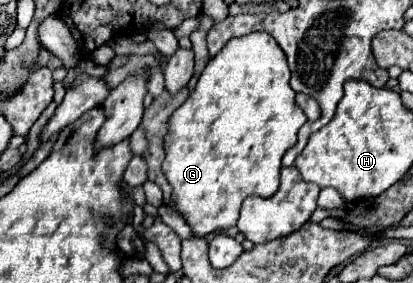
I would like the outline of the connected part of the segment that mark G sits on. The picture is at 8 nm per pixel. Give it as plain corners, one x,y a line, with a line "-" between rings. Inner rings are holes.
252,32
248,36
242,36
240,40
230,40
226,46
224,46
224,52
220,52
218,56
214,56
204,72
200,74
198,78
198,84
196,88
190,92
190,96
186,98
186,102
172,114
172,118
168,120
168,132
164,136
164,162
162,162
162,172
168,180
168,184
172,186
172,196
170,196
170,202
174,204
176,212
186,220
186,224
190,226
192,230
192,236
194,238
204,238
206,234
214,232
214,230
220,230
220,228
230,228
230,226
236,226
236,220
238,220
238,214
240,214
240,204
244,202
246,196
262,196
262,198
270,198
272,194
278,192
280,188
280,160
284,156
284,152
296,144
296,134
298,130
302,128
302,124
306,122
306,116
304,112
300,112
300,108
294,106
294,96
296,92
292,92
290,84
290,70
288,70
288,64
284,60
284,52
280,52
276,40
272,40
272,36
268,36
268,32

